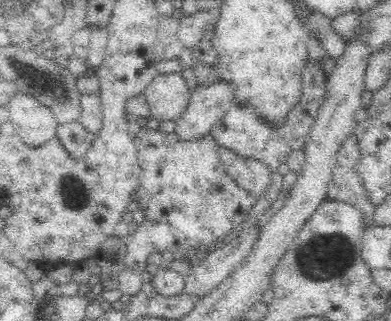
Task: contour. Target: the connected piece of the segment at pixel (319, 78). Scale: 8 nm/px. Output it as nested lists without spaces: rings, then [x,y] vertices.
[[[308,59],[301,70],[301,91],[298,102],[292,106],[286,120],[281,125],[274,125],[264,121],[264,117],[252,105],[236,102],[226,111],[226,114],[209,130],[218,146],[232,151],[236,156],[244,159],[258,160],[276,170],[287,162],[290,154],[302,151],[306,142],[309,142],[308,133],[322,108],[322,100],[326,98],[327,73],[314,59]]]

